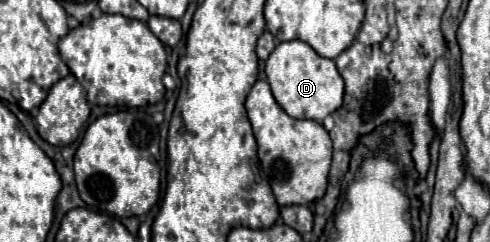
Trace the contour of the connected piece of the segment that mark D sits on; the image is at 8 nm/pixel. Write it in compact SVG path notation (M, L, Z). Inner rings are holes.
M302 40L280 42L266 60L266 76L276 102L292 118L310 118L322 122L328 114L336 112L342 106L344 80L334 60L318 56L316 50Z

